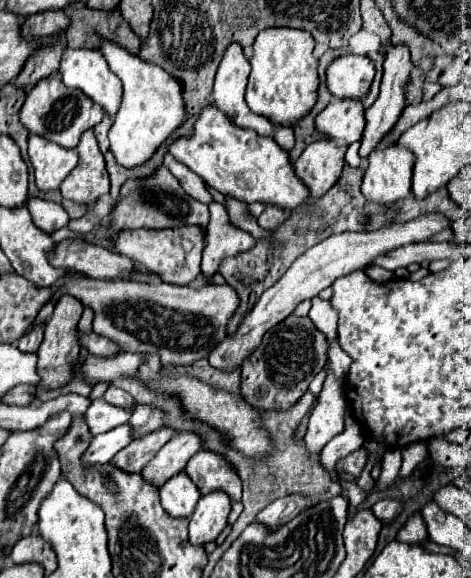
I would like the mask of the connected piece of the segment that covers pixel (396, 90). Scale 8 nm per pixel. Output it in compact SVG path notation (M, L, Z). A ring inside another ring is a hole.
M391 45L389 51L385 51L385 61L383 61L383 81L381 81L381 93L377 97L377 101L365 111L365 117L367 117L367 127L365 127L365 133L361 137L361 147L359 147L359 155L361 159L365 159L375 147L377 143L383 139L383 135L387 135L387 131L393 129L393 125L397 123L397 119L401 117L403 113L403 107L405 107L405 83L409 81L409 75L411 75L411 69L413 69L413 63L409 59L409 49L407 45Z

